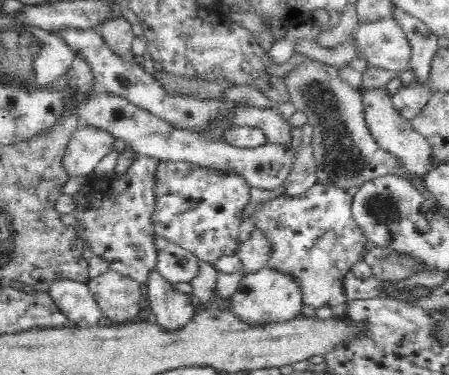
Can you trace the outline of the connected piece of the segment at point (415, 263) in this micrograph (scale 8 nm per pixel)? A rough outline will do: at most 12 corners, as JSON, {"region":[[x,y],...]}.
{"region":[[390,246],[368,250],[374,276],[404,281],[428,269],[414,252]]}

